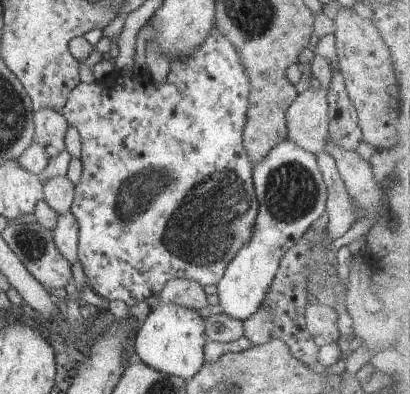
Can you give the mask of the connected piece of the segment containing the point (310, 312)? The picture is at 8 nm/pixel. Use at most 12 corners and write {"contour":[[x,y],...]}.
{"contour":[[308,302],[306,324],[320,347],[341,336],[338,312]]}

